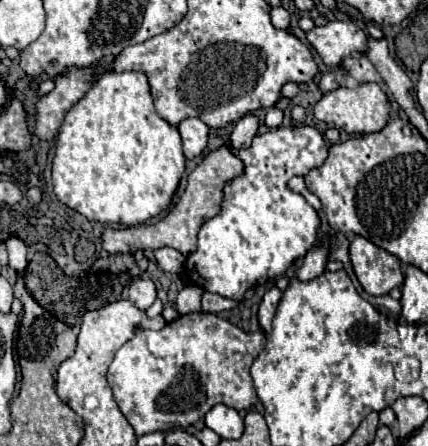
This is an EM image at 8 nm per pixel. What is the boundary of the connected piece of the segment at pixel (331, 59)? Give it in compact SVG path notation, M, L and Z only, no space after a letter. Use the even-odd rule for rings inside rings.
M333 20L307 32L311 48L321 56L325 66L337 66L345 56L357 56L365 50L367 36L351 20Z

